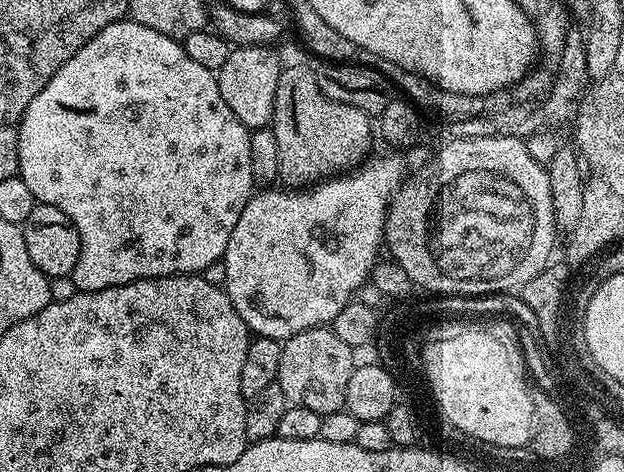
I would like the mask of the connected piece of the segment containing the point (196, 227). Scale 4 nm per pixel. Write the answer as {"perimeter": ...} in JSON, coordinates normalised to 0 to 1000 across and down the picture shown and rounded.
{"perimeter":[[[208,38],[189,42],[184,51],[168,55],[162,72],[151,76],[136,97],[85,157],[85,165],[46,216],[37,252],[27,265],[30,299],[29,373],[46,394],[56,426],[79,436],[91,436],[114,464],[114,477],[127,498],[127,544],[123,564],[114,574],[112,591],[120,593],[120,610],[130,619],[154,619],[196,602],[212,602],[215,593],[244,593],[248,585],[290,585],[295,581],[325,581],[337,559],[349,561],[367,521],[367,504],[373,504],[373,479],[380,479],[380,462],[386,462],[386,445],[405,413],[410,396],[405,377],[405,352],[399,343],[399,292],[402,280],[383,256],[380,242],[361,225],[361,208],[354,208],[351,165],[346,155],[329,148],[329,140],[309,131],[303,114],[296,114],[288,87],[271,81],[264,72],[252,72],[252,64],[239,64],[239,55],[218,51]]]}

